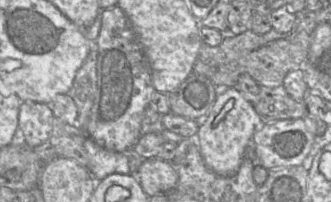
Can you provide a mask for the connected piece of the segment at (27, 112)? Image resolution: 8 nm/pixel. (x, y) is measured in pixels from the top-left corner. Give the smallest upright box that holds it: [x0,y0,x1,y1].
[18,101,53,148]

